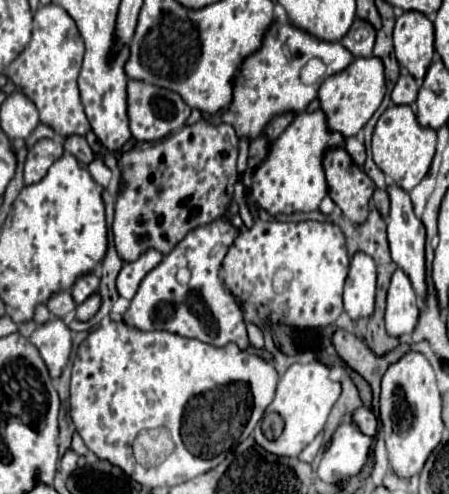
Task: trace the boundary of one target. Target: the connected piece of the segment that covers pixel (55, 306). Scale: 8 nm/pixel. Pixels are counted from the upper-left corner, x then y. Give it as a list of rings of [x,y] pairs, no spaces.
[[[60,290],[60,292],[56,292],[56,294],[52,294],[50,296],[50,300],[46,302],[46,306],[48,306],[48,310],[52,312],[52,316],[56,316],[56,318],[62,318],[64,314],[68,314],[70,310],[74,310],[74,300],[70,298],[70,292],[68,290]]]

